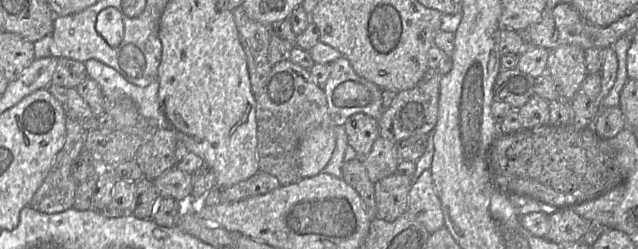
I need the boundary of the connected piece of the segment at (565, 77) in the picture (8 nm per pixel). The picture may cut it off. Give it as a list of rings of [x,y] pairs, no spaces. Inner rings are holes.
[[[564,45],[550,51],[546,73],[556,83],[559,96],[571,101],[589,74],[585,50],[575,45]]]

